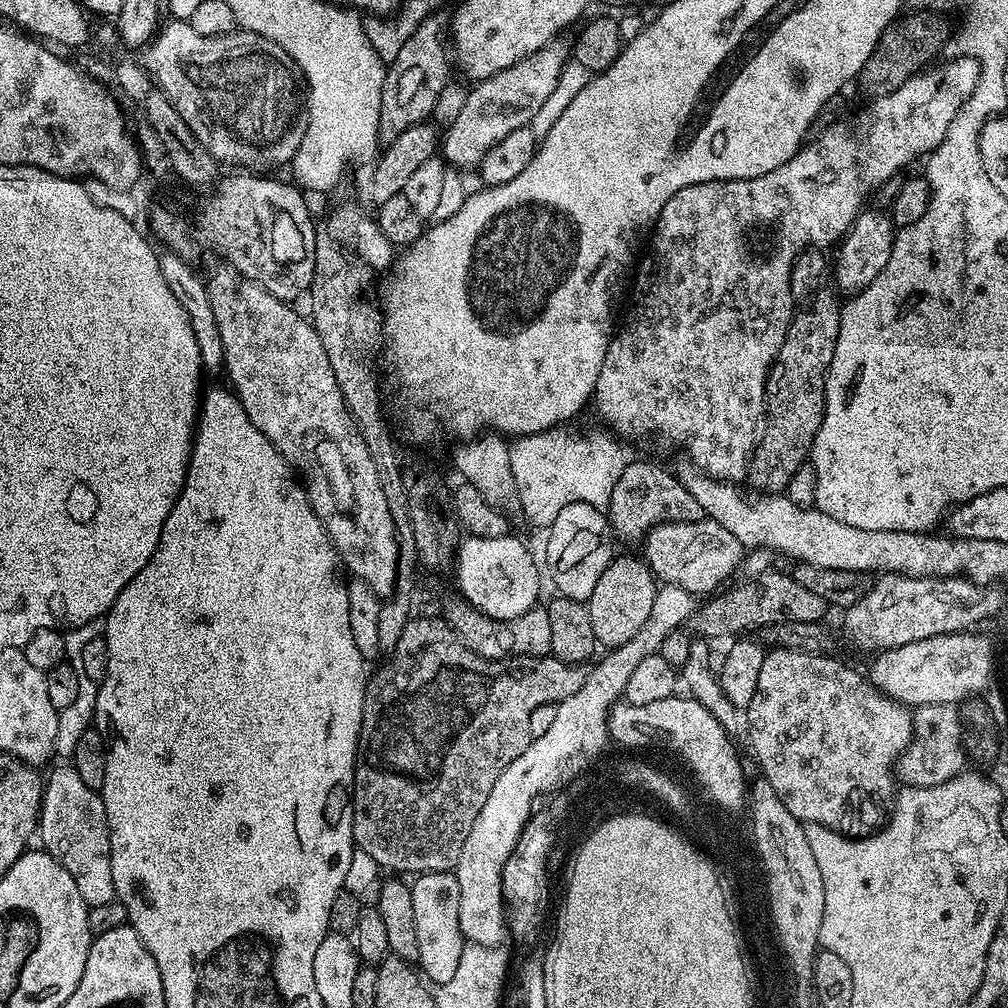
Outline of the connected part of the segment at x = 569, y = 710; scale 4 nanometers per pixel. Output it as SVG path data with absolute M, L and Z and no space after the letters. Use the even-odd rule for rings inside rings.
M673 584L661 585L655 594L653 609L645 625L629 642L609 649L593 669L587 671L586 682L575 694L559 701L552 712L552 719L558 724L558 744L604 744L604 732L608 714L613 705L623 697L627 680L643 659L657 655L662 642L670 633L683 627L695 613L695 595Z

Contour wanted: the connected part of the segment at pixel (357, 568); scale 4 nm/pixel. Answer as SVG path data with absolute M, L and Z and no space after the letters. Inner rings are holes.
M334 486L306 491L314 514L318 514L318 518L324 527L324 533L328 535L329 540L336 548L336 554L340 557L341 565L347 571L349 568L355 579L366 582L366 586L370 586L370 590L374 590L374 594L378 594L382 598L391 596L396 590L396 571L400 561L399 540L396 537L394 518L392 516L334 516Z

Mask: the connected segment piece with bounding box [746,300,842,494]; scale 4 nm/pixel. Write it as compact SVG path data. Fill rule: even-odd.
M809 301L801 313L793 317L791 326L787 328L786 338L779 348L776 360L768 371L765 388L765 417L762 421L761 434L756 443L756 449L748 464L747 483L751 483L762 494L783 493L792 480L792 476L807 463L811 455L813 440L817 436L822 418L827 414L827 399L825 396L825 378L830 362L833 361L834 347L837 345L838 330L840 329L841 303L818 304Z

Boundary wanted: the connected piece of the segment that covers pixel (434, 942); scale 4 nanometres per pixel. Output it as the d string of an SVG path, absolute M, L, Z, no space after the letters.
M425 872L411 881L414 894L414 926L418 929L418 968L433 985L450 982L458 967L458 958L462 958L466 939L459 928L459 890L458 878L452 872Z

